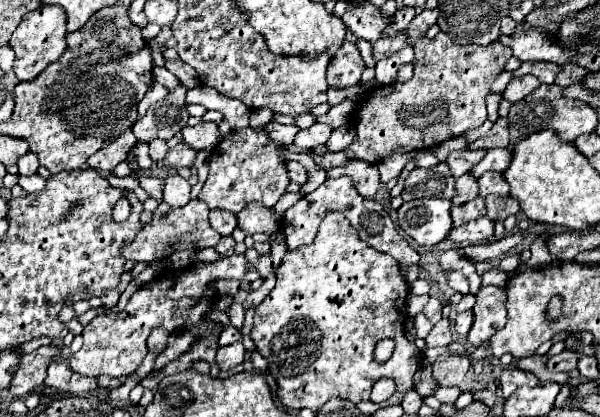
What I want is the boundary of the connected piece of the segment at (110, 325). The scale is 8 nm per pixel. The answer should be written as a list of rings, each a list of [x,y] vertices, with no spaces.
[[[230,255],[222,261],[208,263],[196,269],[184,269],[174,275],[162,275],[150,283],[146,283],[140,291],[132,295],[128,301],[128,313],[120,315],[98,315],[84,327],[82,337],[84,345],[78,353],[72,355],[70,367],[88,377],[110,375],[122,377],[130,375],[146,355],[146,339],[156,327],[174,327],[182,331],[190,331],[194,339],[206,337],[210,331],[218,329],[216,323],[204,321],[204,315],[212,309],[214,297],[214,281],[218,279],[238,279],[238,281],[256,281],[260,273],[252,267],[252,263],[244,255]]]

